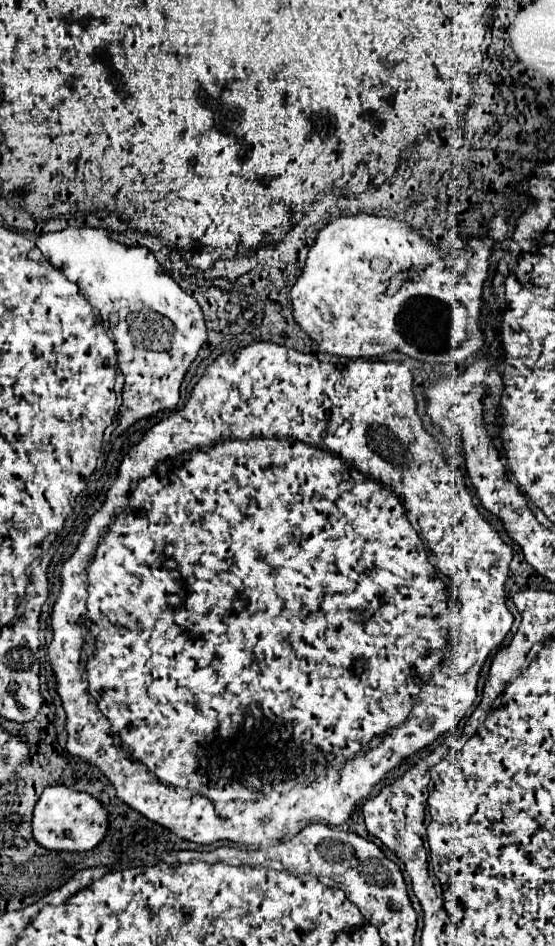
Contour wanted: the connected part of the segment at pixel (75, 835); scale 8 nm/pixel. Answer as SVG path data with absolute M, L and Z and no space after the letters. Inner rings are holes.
M51 785L41 793L31 823L33 839L49 851L89 851L105 837L107 827L109 819L105 807L91 795L73 791L65 785Z

